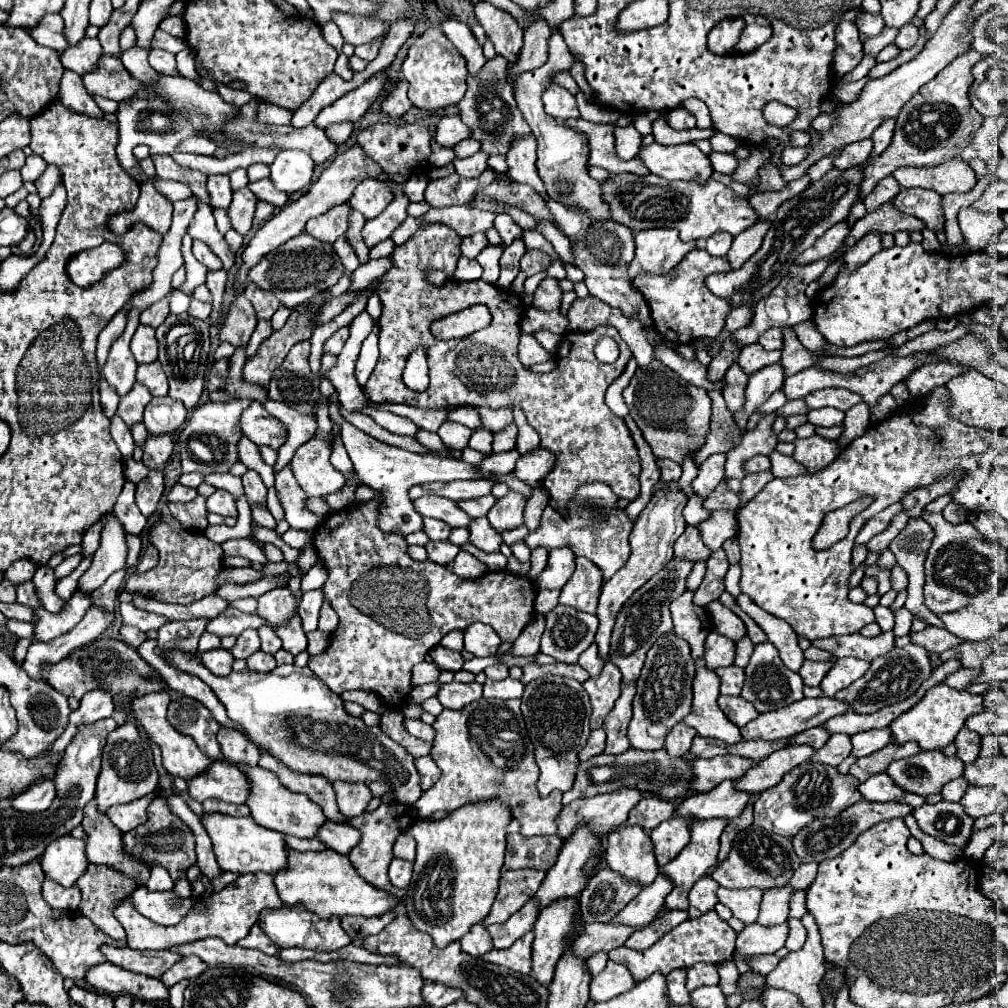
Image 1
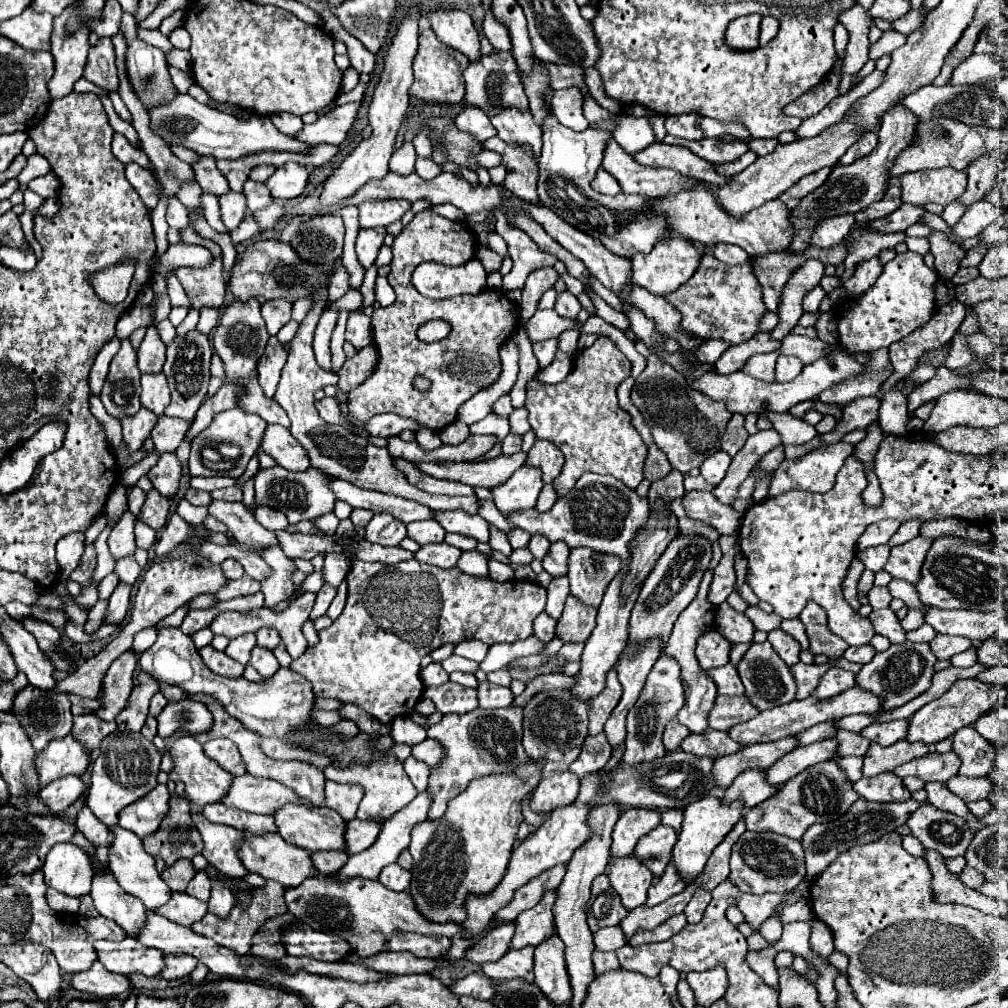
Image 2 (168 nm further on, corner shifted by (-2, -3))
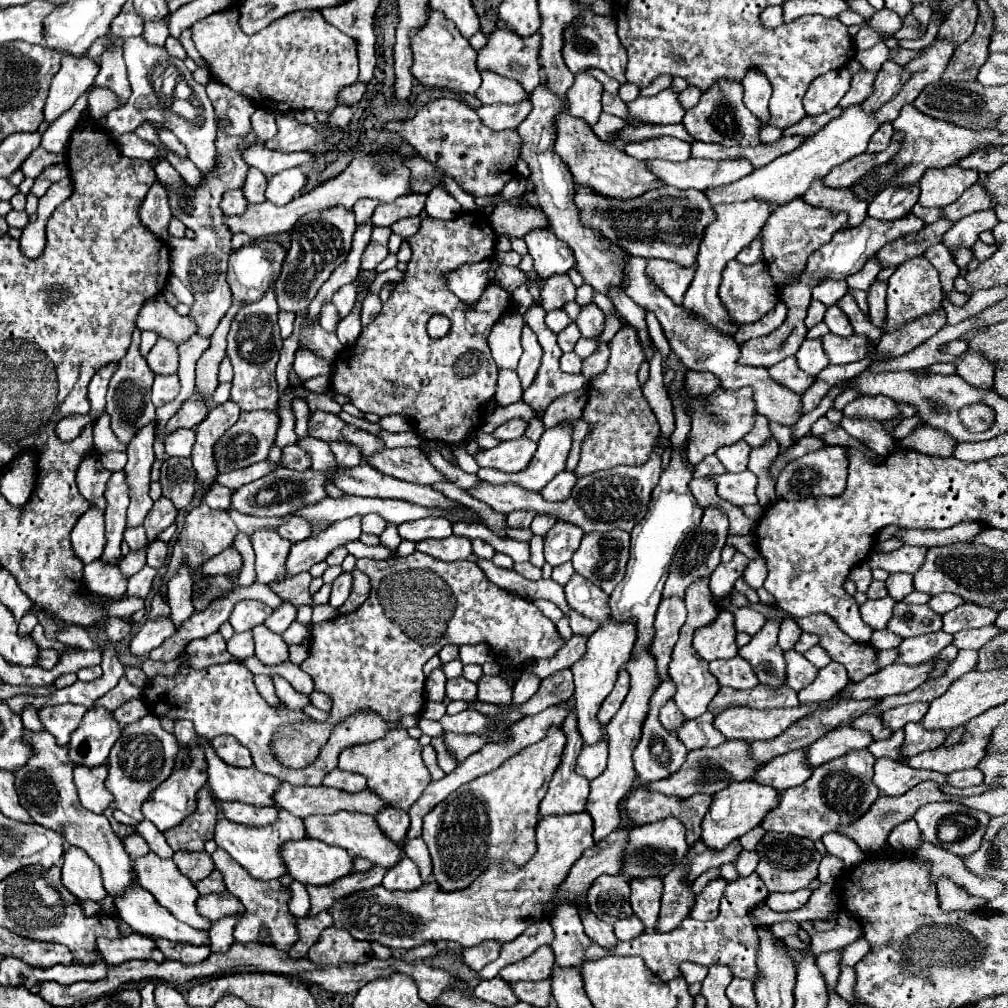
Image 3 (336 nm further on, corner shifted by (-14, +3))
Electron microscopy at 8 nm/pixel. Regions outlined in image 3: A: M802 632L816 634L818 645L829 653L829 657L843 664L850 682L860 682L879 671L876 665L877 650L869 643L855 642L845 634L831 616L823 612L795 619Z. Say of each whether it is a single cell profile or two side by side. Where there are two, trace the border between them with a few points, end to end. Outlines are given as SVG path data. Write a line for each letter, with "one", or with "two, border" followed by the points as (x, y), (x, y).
A: one

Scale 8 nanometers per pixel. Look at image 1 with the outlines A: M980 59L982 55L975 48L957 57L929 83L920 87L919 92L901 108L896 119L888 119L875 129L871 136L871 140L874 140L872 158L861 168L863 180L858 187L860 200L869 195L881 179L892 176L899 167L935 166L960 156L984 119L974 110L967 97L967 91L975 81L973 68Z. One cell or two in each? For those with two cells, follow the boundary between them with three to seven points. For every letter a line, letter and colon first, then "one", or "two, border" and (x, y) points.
A: two, border (896, 119), (890, 142), (881, 152), (872, 156)

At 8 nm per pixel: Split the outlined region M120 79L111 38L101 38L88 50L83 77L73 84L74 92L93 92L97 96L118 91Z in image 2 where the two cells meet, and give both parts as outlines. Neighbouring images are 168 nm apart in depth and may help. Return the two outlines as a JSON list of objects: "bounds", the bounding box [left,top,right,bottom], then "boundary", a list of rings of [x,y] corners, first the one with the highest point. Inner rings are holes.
[{"bounds":[83,38,120,93],"boundary":[[[101,38],[95,46],[90,47],[83,78],[109,93],[118,91],[120,79],[111,38]]]},{"bounds":[73,76,109,96],"boundary":[[[81,76],[81,78],[75,83],[73,84],[73,88],[74,88],[74,92],[77,92],[77,94],[83,94],[84,92],[93,92],[94,94],[96,94],[97,96],[102,96],[102,95],[108,95],[109,92],[106,91],[105,89],[100,88],[99,86],[97,86],[96,84],[93,84],[91,81],[86,80],[86,78],[83,78]]]}]

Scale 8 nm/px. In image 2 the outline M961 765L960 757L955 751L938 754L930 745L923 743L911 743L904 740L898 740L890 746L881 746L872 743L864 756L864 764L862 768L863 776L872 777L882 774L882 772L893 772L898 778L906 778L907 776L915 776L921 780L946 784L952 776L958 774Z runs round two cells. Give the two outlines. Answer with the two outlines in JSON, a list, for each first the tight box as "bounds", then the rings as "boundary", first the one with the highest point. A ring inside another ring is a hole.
[{"bounds":[863,739,931,777],"boundary":[[[907,739],[898,740],[890,746],[872,743],[864,756],[863,776],[872,777],[882,772],[893,772],[897,766],[914,758],[926,756],[931,750],[930,745],[911,743]]]},{"bounds":[893,750,960,784],"boundary":[[[931,750],[926,756],[914,758],[901,764],[901,766],[897,766],[893,773],[901,779],[907,776],[915,776],[925,781],[925,783],[946,784],[952,776],[958,774],[960,765],[960,757],[955,751],[938,754]]]}]

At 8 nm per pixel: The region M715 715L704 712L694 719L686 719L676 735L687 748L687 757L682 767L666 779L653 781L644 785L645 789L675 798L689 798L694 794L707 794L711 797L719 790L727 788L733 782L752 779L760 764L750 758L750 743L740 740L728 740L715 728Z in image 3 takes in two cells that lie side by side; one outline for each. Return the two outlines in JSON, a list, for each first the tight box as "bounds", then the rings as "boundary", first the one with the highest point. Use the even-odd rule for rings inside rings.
[{"bounds":[676,712,727,751],"boundary":[[[704,712],[694,719],[686,719],[681,728],[676,729],[676,735],[687,751],[699,748],[715,748],[727,742],[727,738],[715,728],[715,715]]]},{"bounds":[644,740,760,798],"boundary":[[[728,740],[715,748],[699,748],[690,750],[682,767],[669,775],[666,779],[653,781],[644,785],[645,789],[662,794],[664,796],[674,796],[675,798],[689,798],[694,794],[707,794],[711,797],[719,790],[727,788],[733,782],[741,782],[752,779],[755,771],[760,768],[760,764],[755,763],[750,758],[750,743],[740,740]]]}]

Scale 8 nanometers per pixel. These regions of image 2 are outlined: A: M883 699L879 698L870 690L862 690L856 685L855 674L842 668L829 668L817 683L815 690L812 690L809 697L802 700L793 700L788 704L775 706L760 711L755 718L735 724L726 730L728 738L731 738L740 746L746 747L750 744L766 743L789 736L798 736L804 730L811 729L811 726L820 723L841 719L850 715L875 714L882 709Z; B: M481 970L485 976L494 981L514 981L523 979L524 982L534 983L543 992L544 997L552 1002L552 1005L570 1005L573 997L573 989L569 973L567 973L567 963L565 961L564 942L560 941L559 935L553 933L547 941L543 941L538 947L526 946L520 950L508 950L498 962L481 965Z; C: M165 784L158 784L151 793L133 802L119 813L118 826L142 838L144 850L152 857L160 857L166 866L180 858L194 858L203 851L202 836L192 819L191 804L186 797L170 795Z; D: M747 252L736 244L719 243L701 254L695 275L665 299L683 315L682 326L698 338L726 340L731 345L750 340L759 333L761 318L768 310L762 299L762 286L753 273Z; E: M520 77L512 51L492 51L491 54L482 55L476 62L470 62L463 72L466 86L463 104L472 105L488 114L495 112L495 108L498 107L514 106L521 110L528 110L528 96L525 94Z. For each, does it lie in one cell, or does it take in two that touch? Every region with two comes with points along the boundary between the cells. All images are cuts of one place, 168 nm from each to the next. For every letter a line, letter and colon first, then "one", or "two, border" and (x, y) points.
A: two, border (855, 685), (853, 684), (843, 691), (824, 699), (809, 695)
B: two, border (535, 947), (533, 951), (534, 982)
C: two, border (170, 795), (168, 812), (160, 822), (159, 827), (142, 839)
D: two, border (710, 251), (718, 259), (729, 265), (747, 262)
E: one

